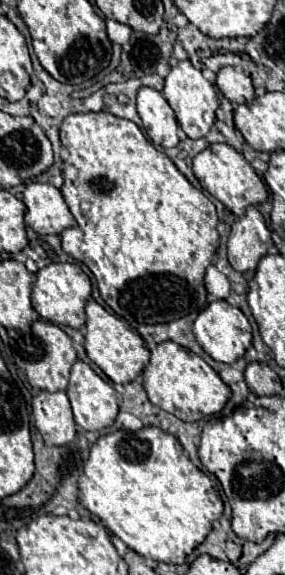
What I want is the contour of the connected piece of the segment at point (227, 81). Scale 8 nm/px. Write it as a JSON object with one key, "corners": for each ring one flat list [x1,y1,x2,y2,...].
{"corners":[[236,67,220,69,216,85,230,103,240,105,240,103,252,103,256,99,252,79,244,71,240,71]]}

